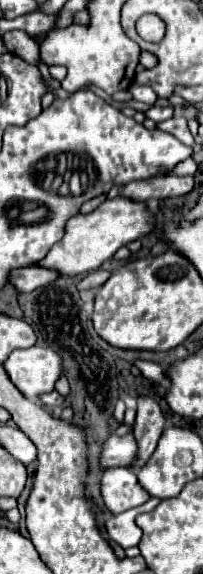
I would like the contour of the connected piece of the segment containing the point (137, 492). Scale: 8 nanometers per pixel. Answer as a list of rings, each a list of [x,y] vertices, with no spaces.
[[[110,467],[102,477],[102,497],[106,507],[116,515],[146,503],[150,493],[138,483],[138,477],[132,469]]]

